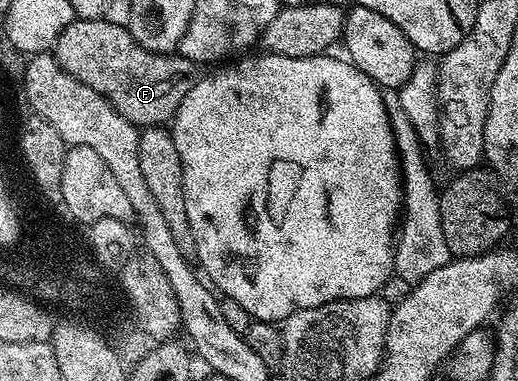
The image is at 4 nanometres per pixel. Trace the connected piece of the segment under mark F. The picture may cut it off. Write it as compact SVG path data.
M74 18L63 30L63 34L59 34L55 55L61 68L67 70L67 74L105 96L113 103L114 110L123 114L123 118L127 118L127 122L138 126L168 125L179 110L179 102L187 98L187 90L191 90L191 86L199 79L198 65L192 64L180 54L149 52L143 46L139 46L139 42L135 42L126 25L115 22Z

